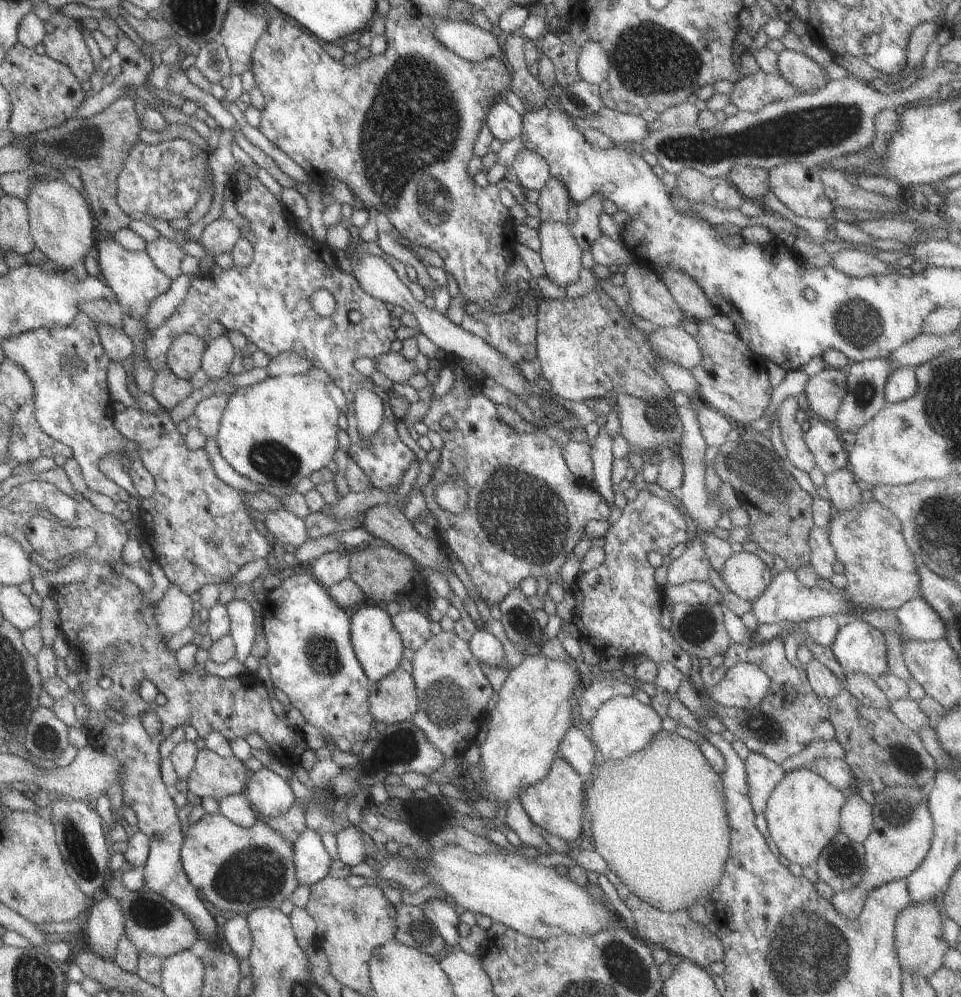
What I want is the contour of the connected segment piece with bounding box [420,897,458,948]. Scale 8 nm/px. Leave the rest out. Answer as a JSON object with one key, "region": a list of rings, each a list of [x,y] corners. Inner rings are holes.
{"region":[[[433,897],[420,906],[424,915],[434,926],[434,931],[445,941],[445,944],[457,948],[458,915],[453,909],[453,904]]]}

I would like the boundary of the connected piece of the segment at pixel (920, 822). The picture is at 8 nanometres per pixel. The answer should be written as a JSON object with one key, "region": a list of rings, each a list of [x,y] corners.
{"region":[[[899,785],[883,787],[873,795],[872,827],[862,842],[864,848],[864,875],[849,890],[836,891],[828,900],[837,914],[854,919],[862,909],[866,892],[884,882],[906,877],[925,858],[932,837],[932,818],[926,805],[926,792],[918,786]]]}

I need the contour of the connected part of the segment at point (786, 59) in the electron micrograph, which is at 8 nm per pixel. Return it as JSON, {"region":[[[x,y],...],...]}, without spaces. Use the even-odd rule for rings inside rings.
{"region":[[[783,49],[776,55],[778,74],[792,84],[797,93],[815,92],[830,81],[823,74],[822,68],[811,61],[804,52]]]}

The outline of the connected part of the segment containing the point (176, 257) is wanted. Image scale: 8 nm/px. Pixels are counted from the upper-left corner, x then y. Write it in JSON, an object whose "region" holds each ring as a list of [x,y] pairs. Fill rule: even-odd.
{"region":[[[159,235],[151,242],[144,240],[144,251],[157,269],[163,271],[163,274],[166,274],[170,279],[174,279],[180,274],[179,263],[186,256],[180,247],[186,241],[177,242]]]}

